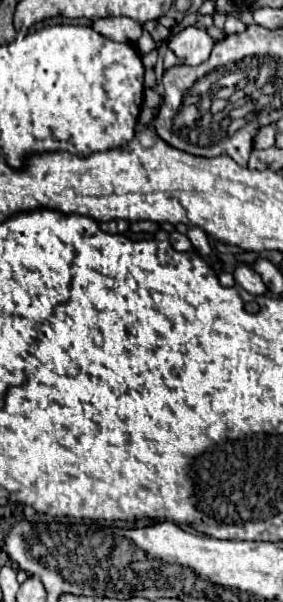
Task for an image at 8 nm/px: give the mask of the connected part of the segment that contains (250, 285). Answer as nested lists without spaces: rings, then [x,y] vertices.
[[[247,265],[237,267],[235,273],[233,273],[233,277],[235,277],[235,283],[241,285],[241,287],[243,287],[245,291],[249,291],[251,295],[265,295],[265,293],[267,293],[267,287],[265,287],[263,281],[259,279],[259,275],[257,275],[251,267],[247,267]]]

